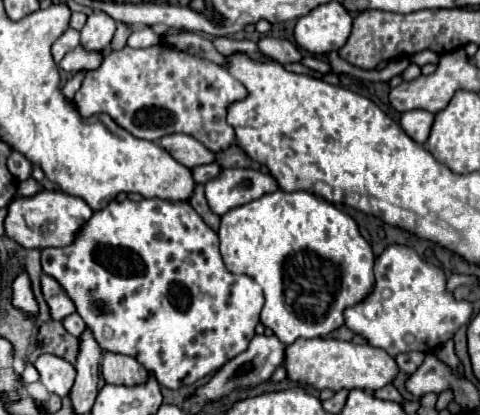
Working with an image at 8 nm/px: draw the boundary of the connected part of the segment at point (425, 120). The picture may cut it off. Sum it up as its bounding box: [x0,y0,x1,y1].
[400,110,434,144]

